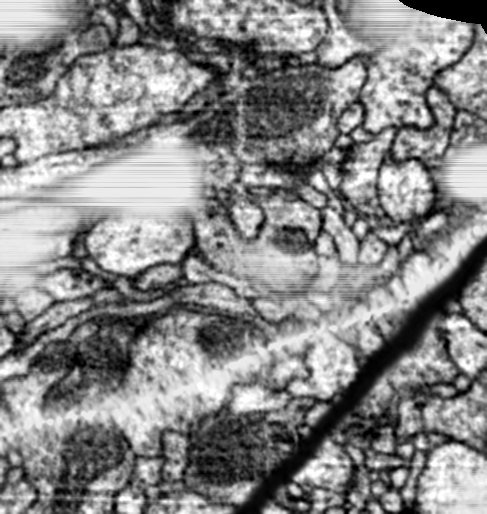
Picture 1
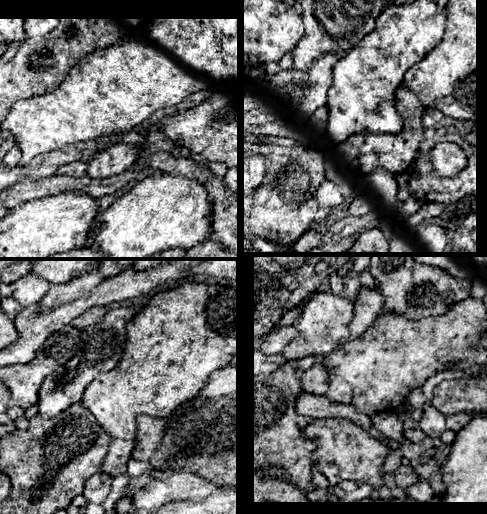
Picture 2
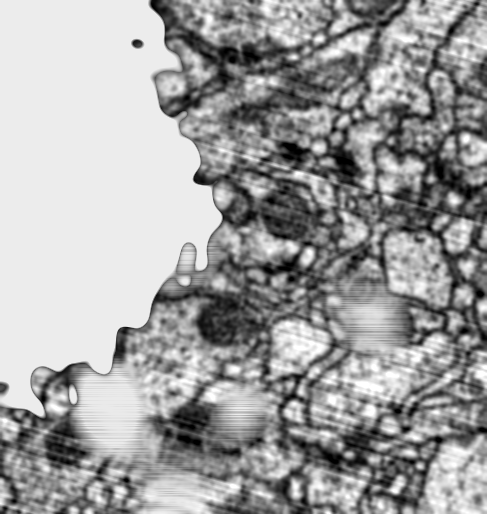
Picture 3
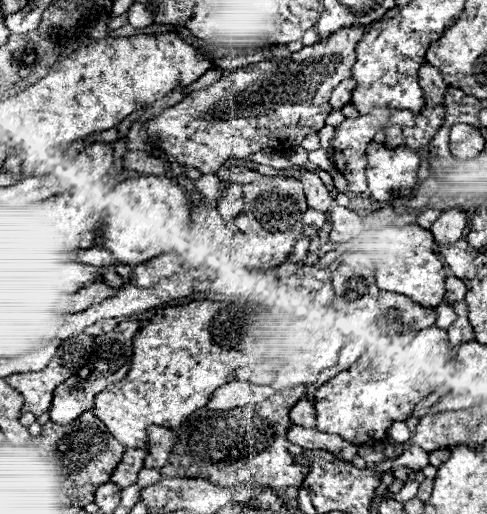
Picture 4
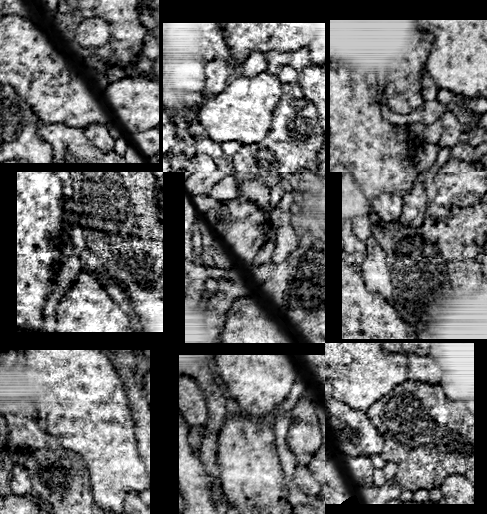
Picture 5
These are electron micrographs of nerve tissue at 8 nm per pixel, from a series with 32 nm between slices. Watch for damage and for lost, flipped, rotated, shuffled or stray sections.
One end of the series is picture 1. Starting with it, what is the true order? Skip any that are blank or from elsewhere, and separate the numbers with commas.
1, 5, 2, 4, 3

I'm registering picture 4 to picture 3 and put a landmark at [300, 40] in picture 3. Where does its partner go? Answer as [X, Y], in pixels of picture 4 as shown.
[291, 35]

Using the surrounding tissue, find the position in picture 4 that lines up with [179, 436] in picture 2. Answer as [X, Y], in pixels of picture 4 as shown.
[189, 446]

